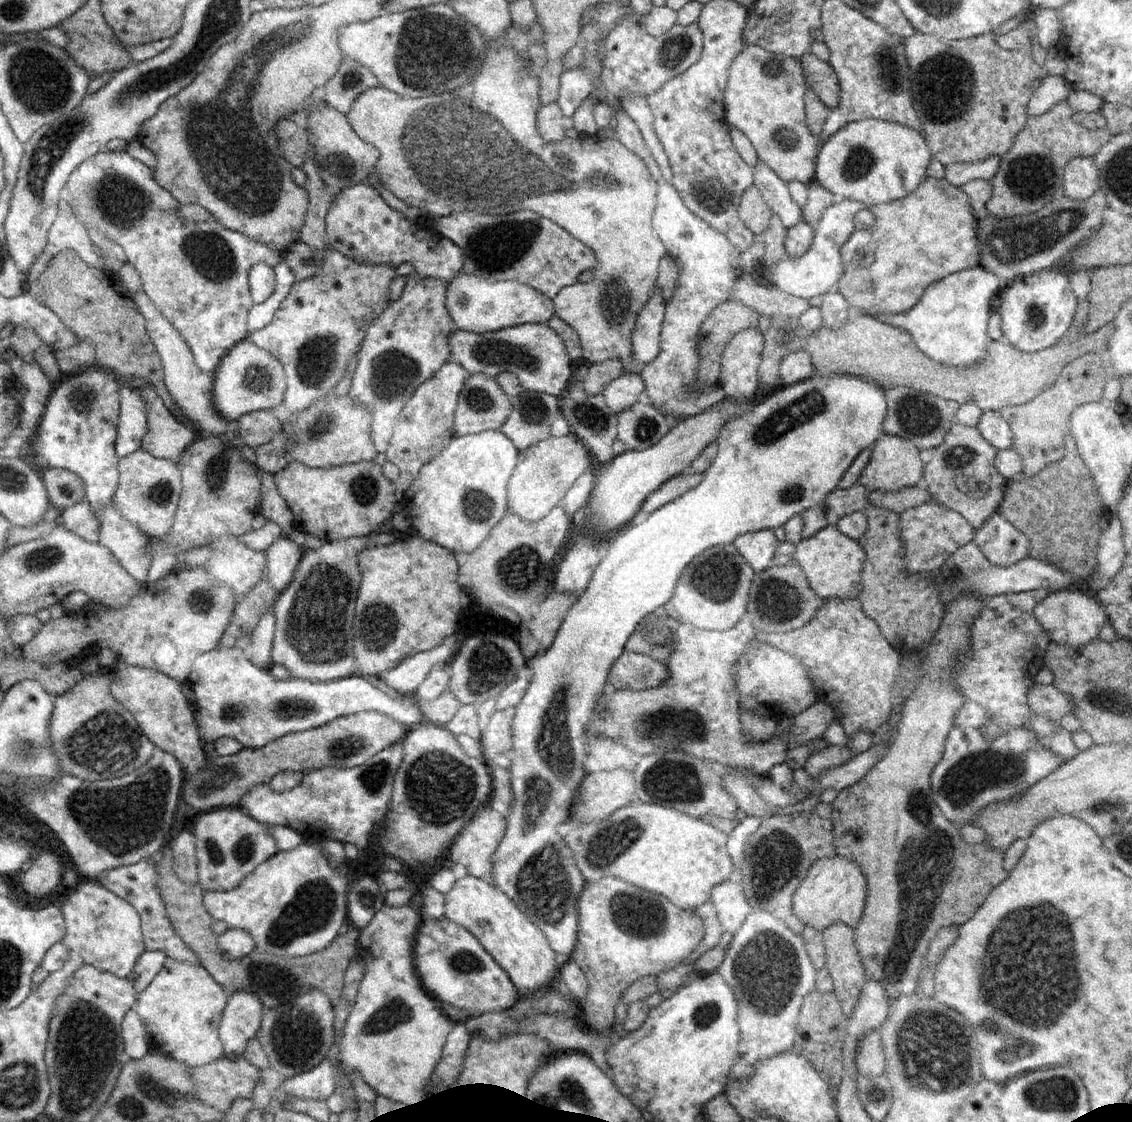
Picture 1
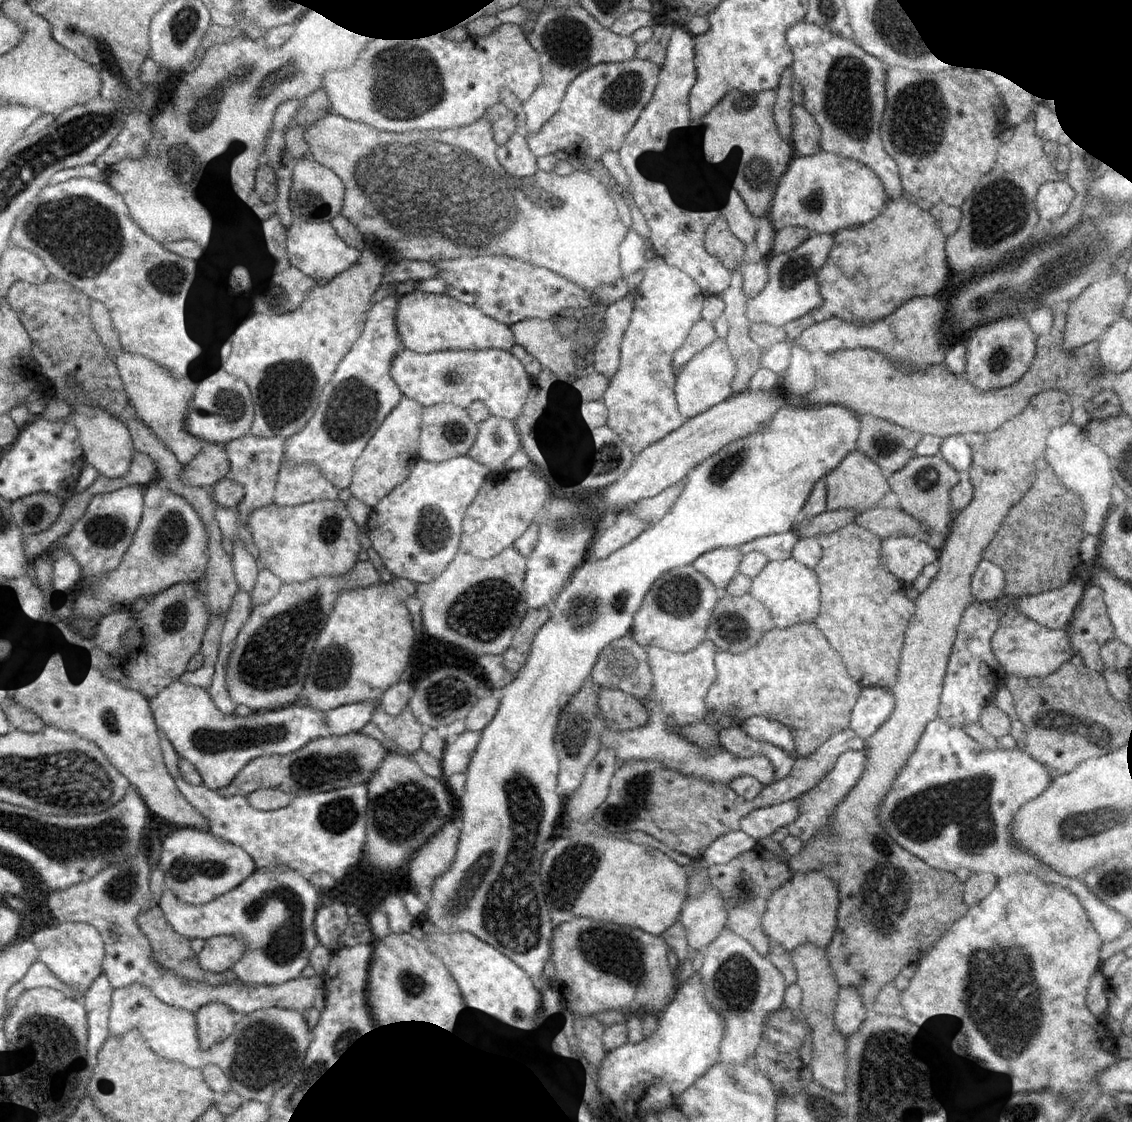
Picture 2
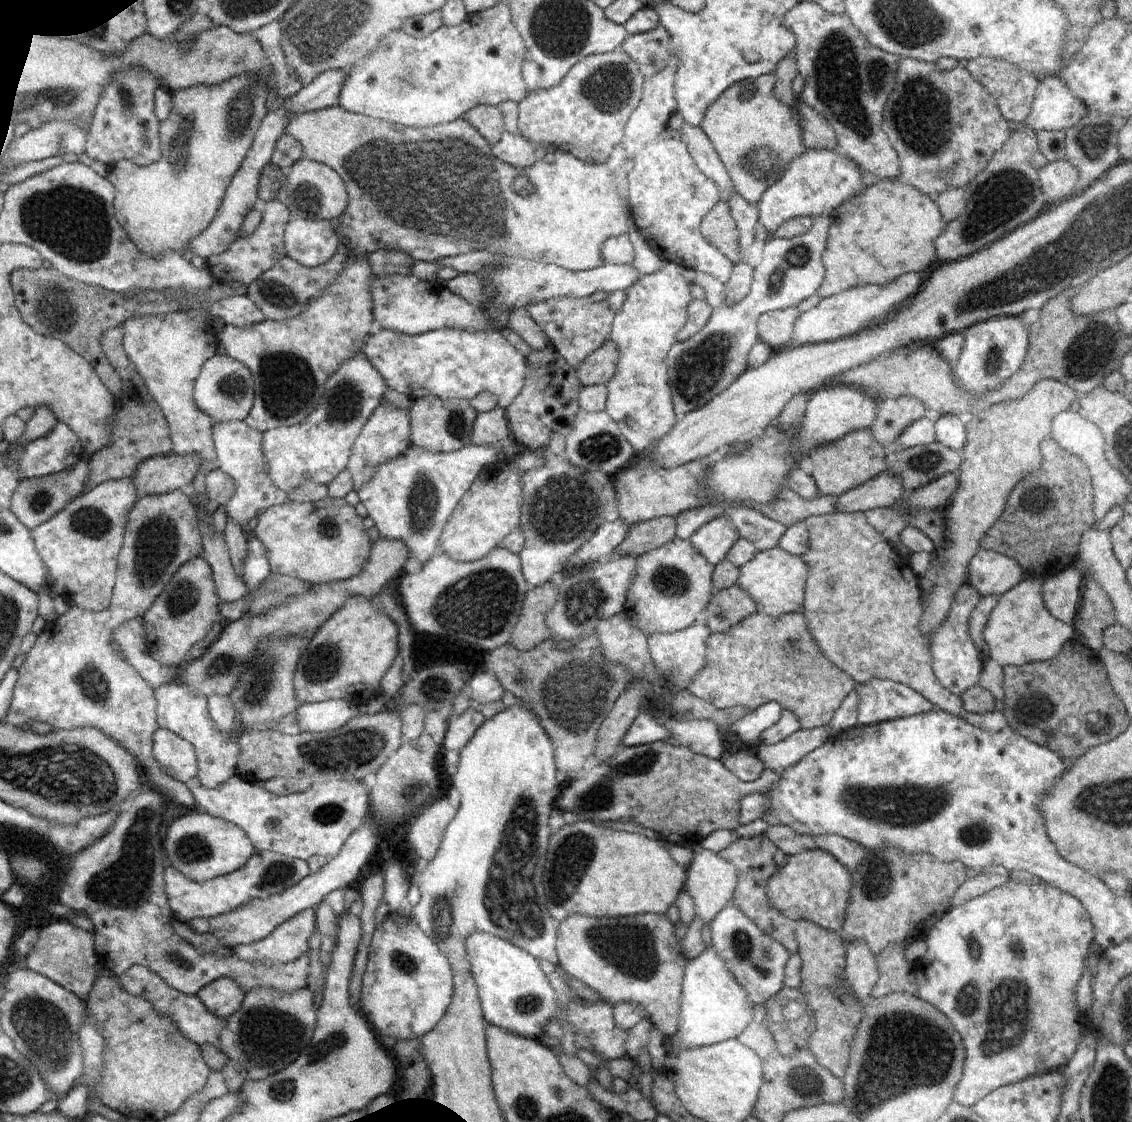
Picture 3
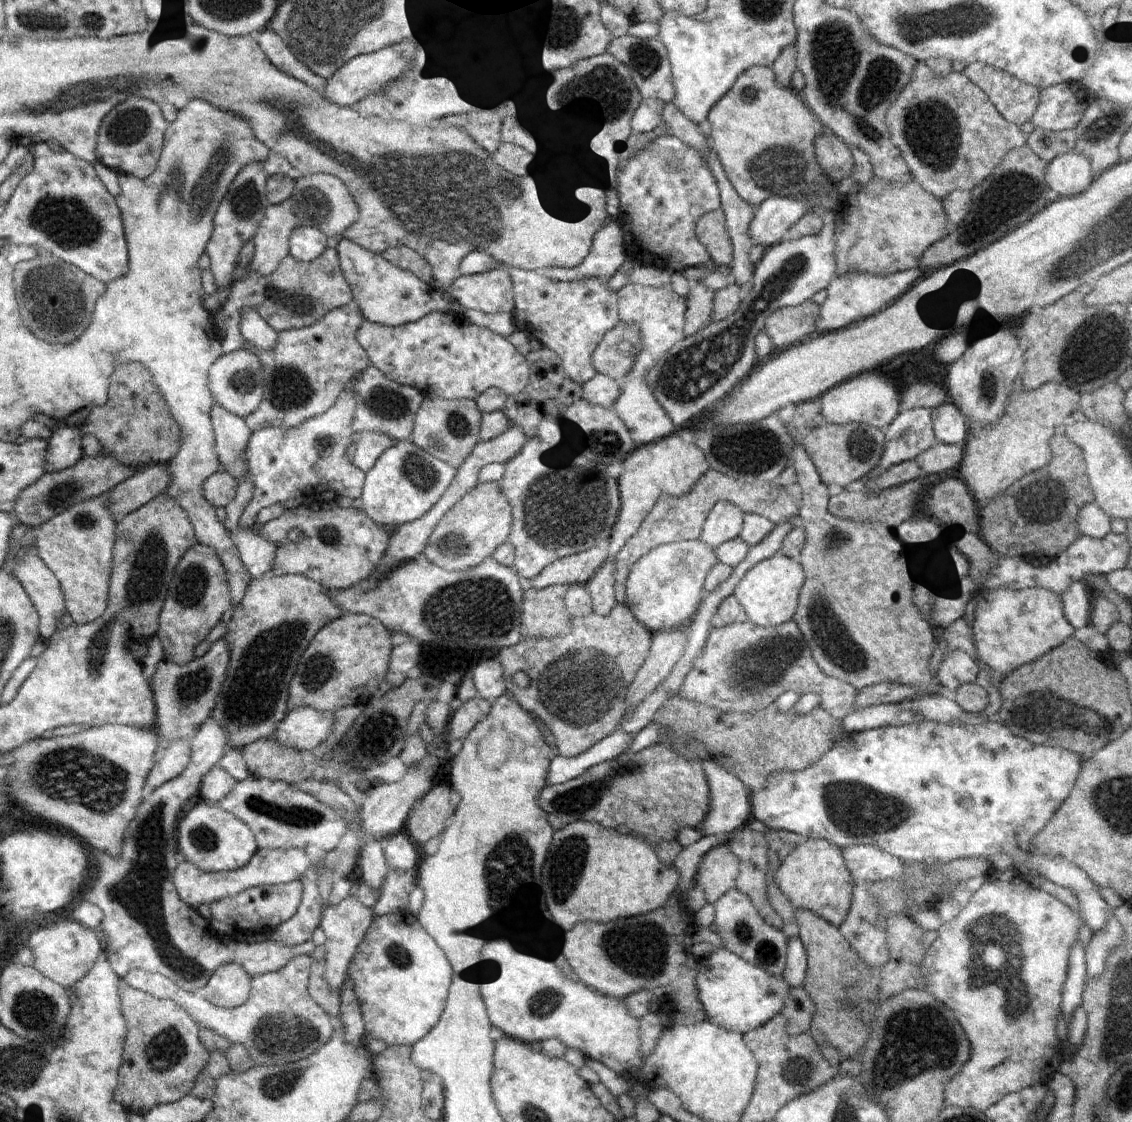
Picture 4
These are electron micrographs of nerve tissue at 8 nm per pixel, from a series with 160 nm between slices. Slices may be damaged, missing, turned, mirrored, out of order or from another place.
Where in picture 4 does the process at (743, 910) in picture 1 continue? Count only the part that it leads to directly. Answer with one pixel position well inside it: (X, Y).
(718, 872)

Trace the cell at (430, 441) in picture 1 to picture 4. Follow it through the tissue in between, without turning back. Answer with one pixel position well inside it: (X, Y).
(371, 445)

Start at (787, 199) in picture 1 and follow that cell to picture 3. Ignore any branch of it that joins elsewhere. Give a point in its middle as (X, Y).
(702, 152)

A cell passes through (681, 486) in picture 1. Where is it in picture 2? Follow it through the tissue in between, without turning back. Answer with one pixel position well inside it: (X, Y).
(627, 528)

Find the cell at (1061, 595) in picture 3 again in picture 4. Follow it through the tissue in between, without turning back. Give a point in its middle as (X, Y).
(1076, 602)

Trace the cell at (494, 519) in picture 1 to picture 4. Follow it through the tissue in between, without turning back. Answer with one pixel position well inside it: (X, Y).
(407, 481)

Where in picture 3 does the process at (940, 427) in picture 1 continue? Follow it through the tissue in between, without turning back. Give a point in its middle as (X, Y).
(892, 418)

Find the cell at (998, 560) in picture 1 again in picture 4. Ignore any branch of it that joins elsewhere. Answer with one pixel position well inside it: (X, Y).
(1086, 557)

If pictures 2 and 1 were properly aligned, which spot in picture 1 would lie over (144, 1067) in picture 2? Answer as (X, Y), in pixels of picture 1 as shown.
(180, 1038)

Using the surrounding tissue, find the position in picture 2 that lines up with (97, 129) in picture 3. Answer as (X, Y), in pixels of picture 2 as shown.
(102, 141)

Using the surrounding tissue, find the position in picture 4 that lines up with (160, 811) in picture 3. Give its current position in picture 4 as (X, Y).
(160, 811)

